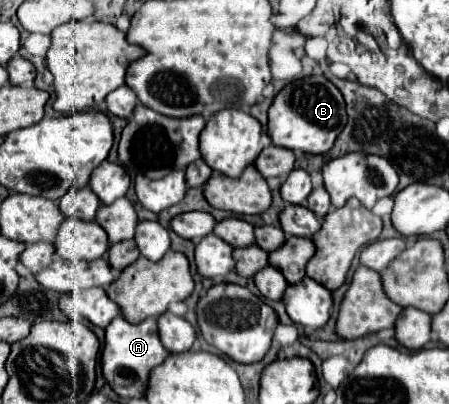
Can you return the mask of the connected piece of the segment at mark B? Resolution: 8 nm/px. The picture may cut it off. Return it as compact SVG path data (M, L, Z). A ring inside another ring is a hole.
M309 76L287 84L275 96L269 108L267 132L275 146L311 152L311 154L323 154L333 146L341 130L345 128L345 122L347 122L345 100L337 90L337 86L329 82L325 76Z

